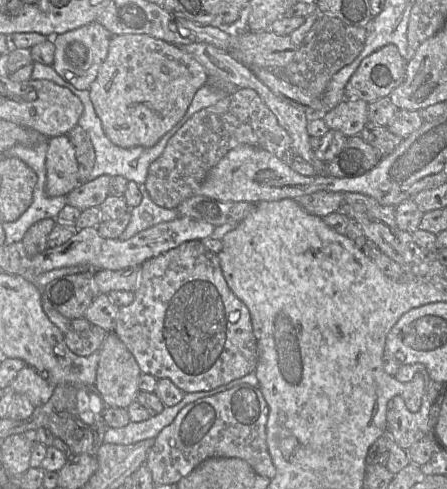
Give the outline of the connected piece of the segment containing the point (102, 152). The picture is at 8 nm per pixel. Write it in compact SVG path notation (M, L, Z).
M33 62L33 70L31 73L31 79L45 79L54 82L55 84L69 89L73 94L75 94L83 104L83 112L78 120L78 124L82 127L90 137L92 145L95 151L95 164L88 176L88 180L93 180L101 175L108 175L110 177L123 176L128 181L135 181L139 186L143 187L150 165L163 153L166 144L169 139L185 124L187 120L180 120L170 131L168 131L161 140L152 147L132 147L132 148L122 148L113 144L109 138L104 133L101 120L97 116L93 104L90 99L90 94L88 90L79 90L75 88L72 84L64 80L52 66L44 65L39 62Z

